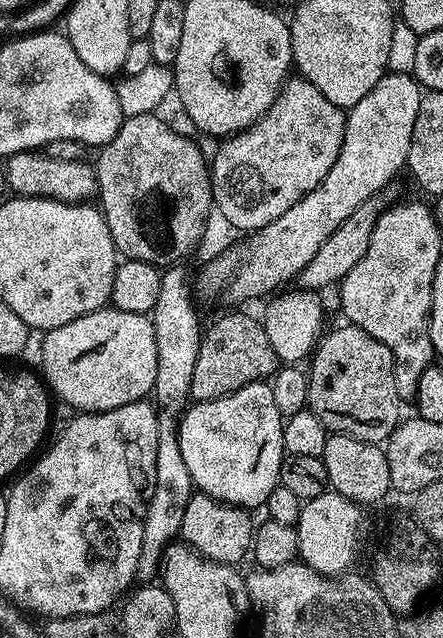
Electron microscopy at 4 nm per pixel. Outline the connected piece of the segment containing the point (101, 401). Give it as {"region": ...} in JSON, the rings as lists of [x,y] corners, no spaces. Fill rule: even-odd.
{"region":[[[107,306],[76,318],[76,322],[68,322],[68,326],[56,326],[56,330],[45,333],[41,339],[41,375],[49,391],[61,403],[70,405],[79,413],[116,410],[120,406],[147,399],[153,393],[156,382],[156,334],[153,319],[149,315],[141,316],[135,312]]]}

